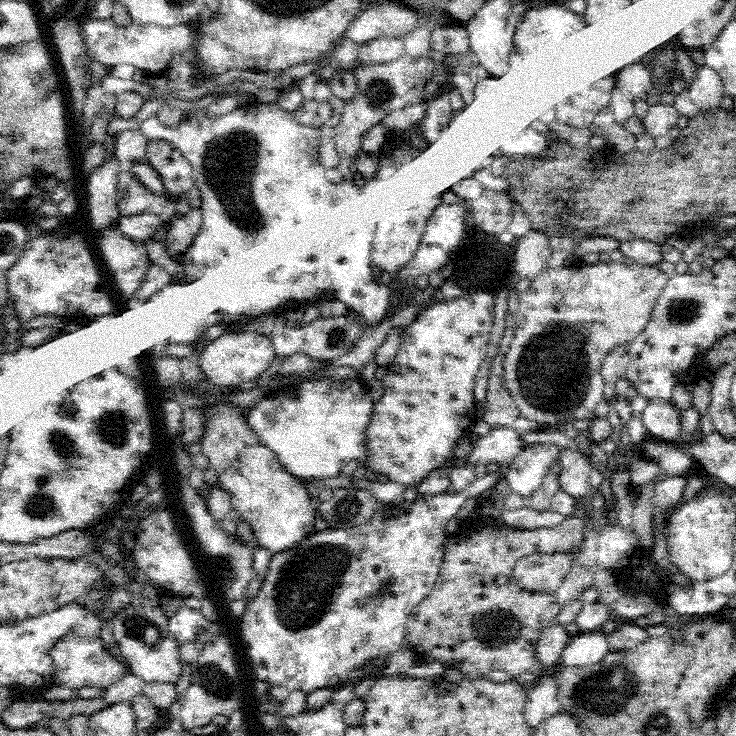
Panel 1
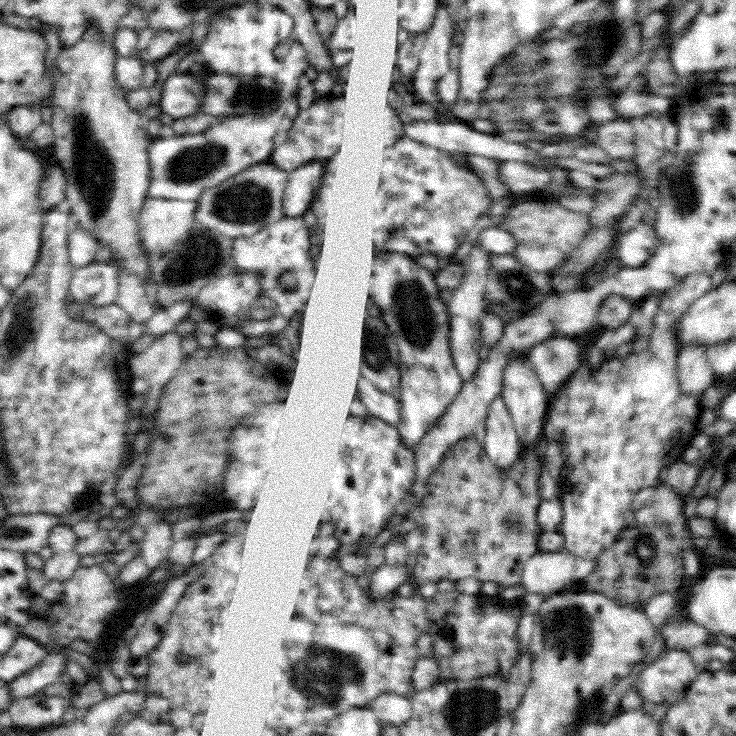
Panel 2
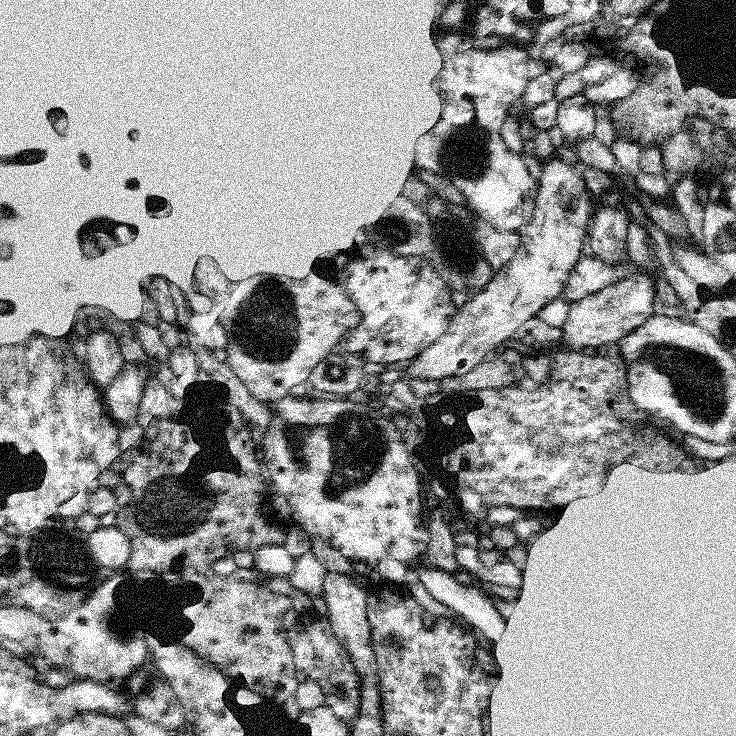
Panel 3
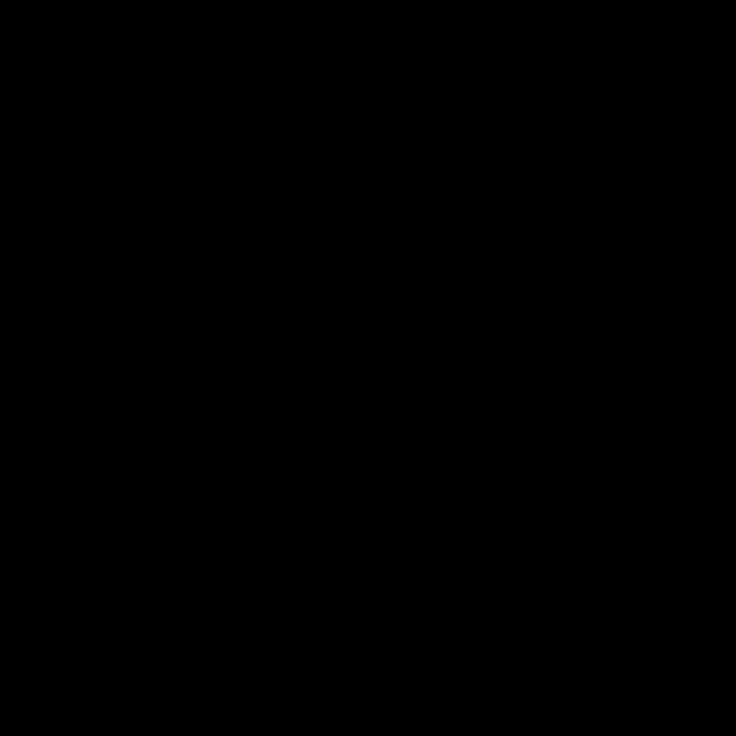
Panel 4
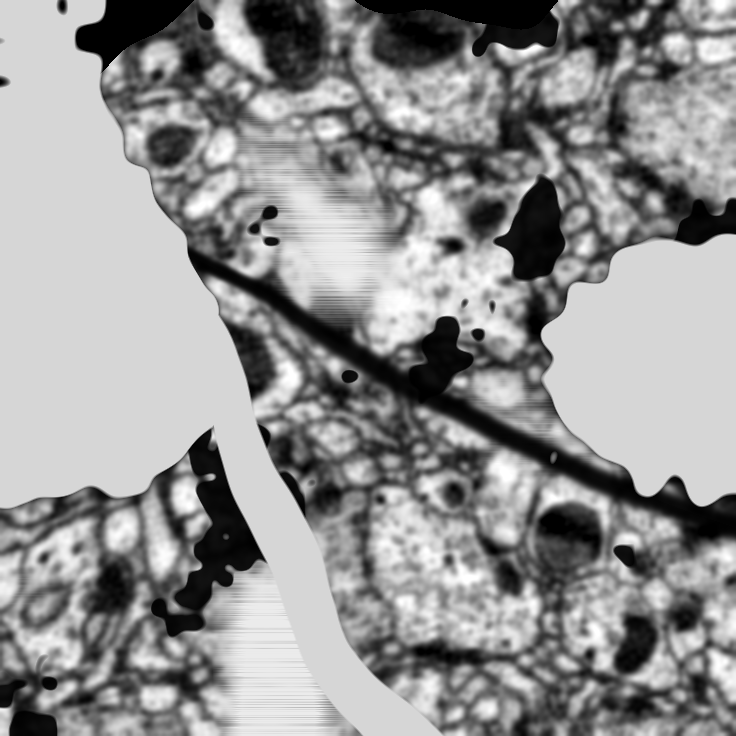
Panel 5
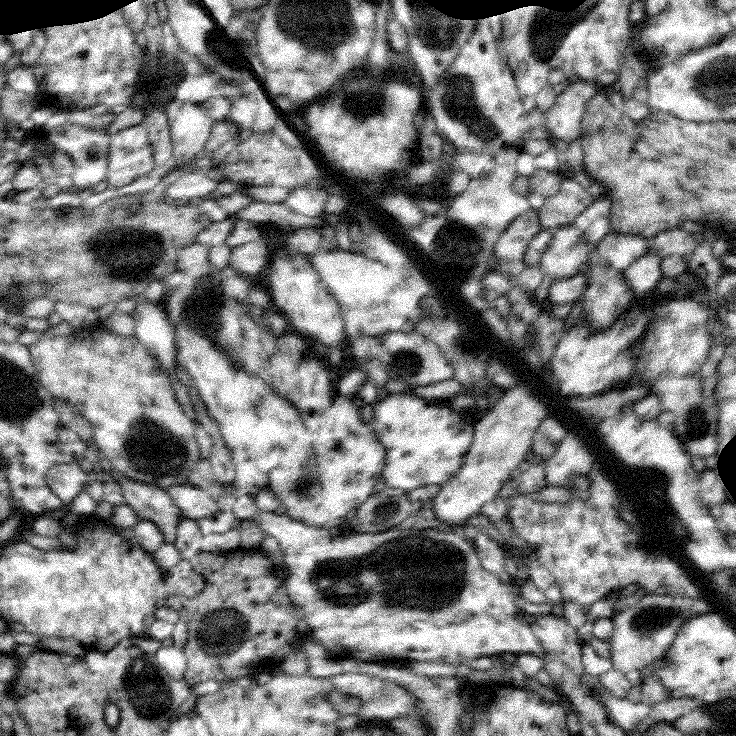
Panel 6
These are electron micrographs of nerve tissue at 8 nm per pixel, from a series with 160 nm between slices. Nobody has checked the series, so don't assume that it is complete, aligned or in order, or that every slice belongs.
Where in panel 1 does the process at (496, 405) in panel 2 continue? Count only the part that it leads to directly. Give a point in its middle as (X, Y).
(524, 473)

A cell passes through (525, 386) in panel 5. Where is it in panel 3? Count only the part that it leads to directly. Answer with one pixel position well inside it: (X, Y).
(499, 247)

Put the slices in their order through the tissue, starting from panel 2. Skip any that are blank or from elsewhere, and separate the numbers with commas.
2, 3, 6, 1, 5

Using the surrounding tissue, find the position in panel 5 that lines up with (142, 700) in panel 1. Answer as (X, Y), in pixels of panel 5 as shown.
(711, 661)

